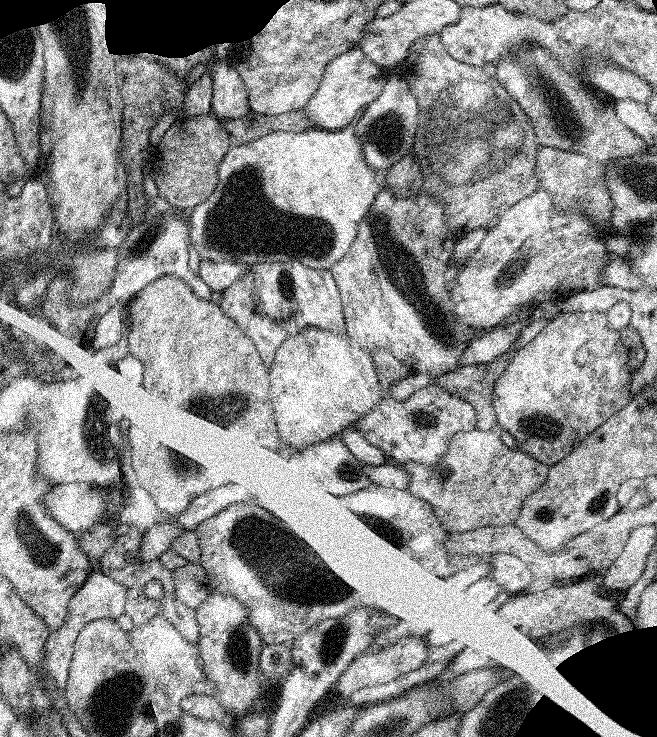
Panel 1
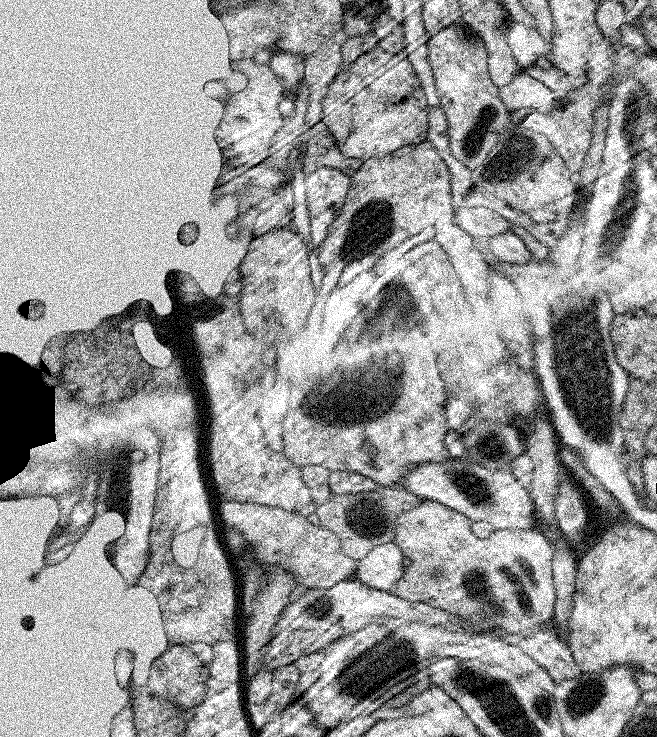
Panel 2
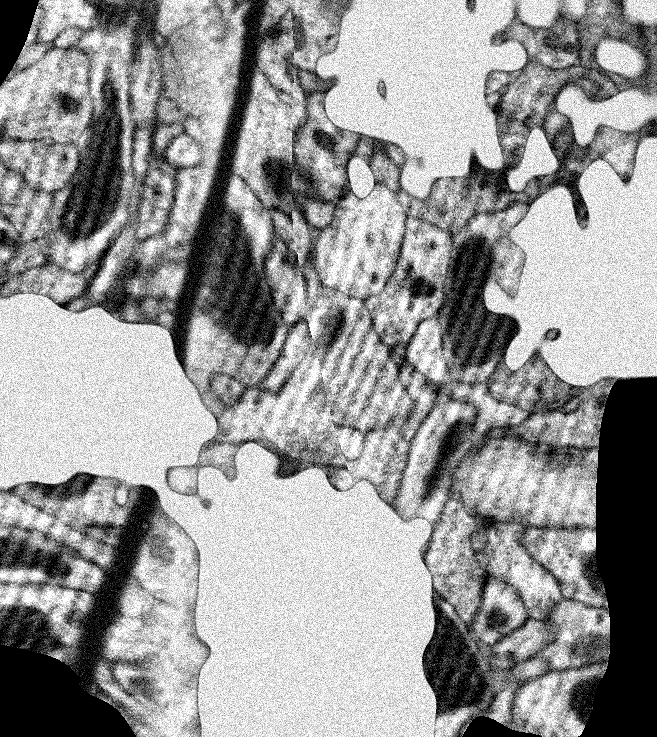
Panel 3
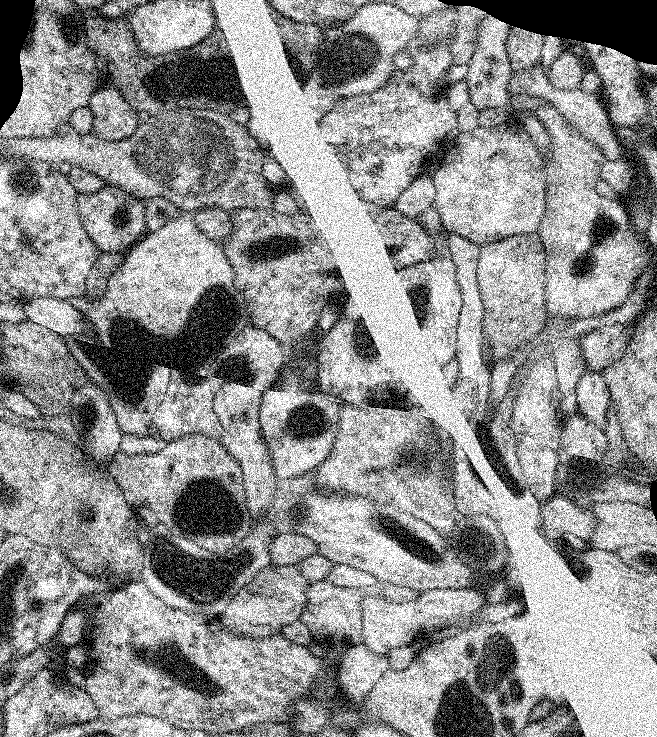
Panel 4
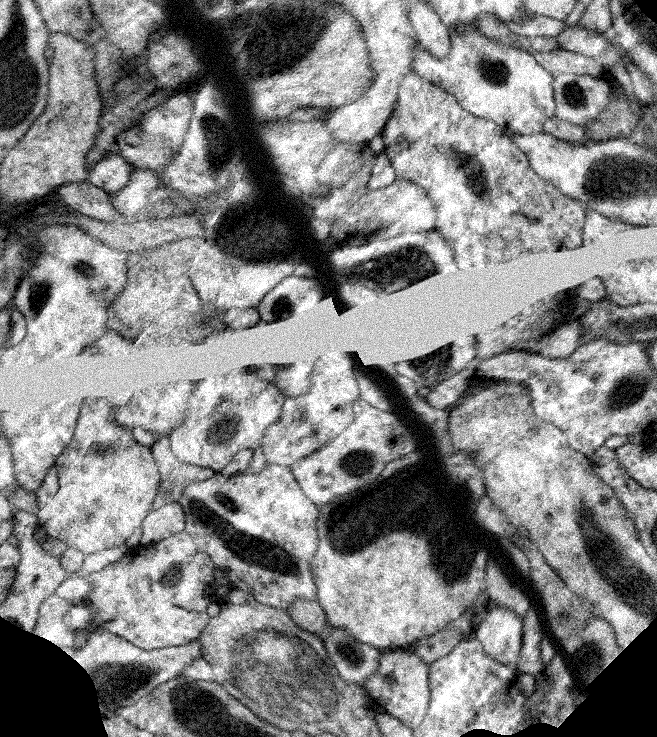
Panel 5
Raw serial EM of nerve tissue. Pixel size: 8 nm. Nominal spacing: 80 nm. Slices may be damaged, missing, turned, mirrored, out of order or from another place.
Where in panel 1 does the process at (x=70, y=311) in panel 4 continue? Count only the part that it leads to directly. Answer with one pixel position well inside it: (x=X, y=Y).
(x=229, y=102)

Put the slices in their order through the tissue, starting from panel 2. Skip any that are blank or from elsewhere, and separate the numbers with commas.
2, 3, 1, 5, 4

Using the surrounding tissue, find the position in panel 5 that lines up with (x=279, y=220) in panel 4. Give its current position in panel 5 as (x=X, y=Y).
(x=236, y=569)

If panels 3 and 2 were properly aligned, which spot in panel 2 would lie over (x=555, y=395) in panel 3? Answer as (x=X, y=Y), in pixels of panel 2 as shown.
(x=75, y=377)

